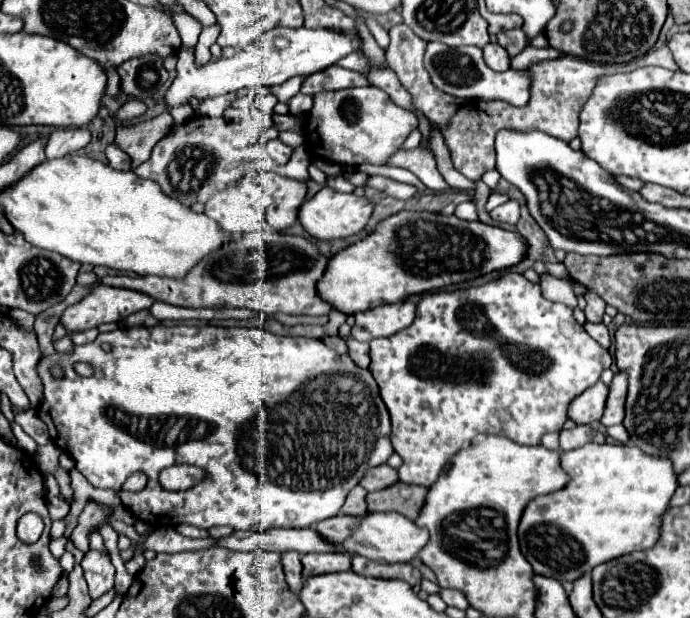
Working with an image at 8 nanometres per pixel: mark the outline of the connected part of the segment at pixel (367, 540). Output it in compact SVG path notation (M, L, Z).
M368 514L362 518L356 532L344 540L344 548L352 554L366 556L374 562L410 562L418 556L418 552L428 544L428 530L416 526L412 520L404 518L404 514Z

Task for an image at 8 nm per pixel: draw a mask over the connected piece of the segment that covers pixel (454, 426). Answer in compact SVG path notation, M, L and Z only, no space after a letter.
M506 272L504 276L500 276L492 282L486 282L482 286L472 286L472 288L466 288L466 290L424 294L422 300L418 302L416 318L414 318L412 326L404 328L400 334L392 334L392 338L372 340L370 342L370 358L372 358L370 370L374 374L374 380L380 386L380 396L382 396L382 400L384 400L388 412L390 412L390 418L392 418L392 446L394 446L396 454L400 454L400 458L404 460L404 464L398 470L400 482L420 484L420 486L426 486L426 488L430 488L436 482L436 478L448 468L448 464L456 456L456 452L470 446L474 436L478 436L478 434L496 434L496 436L500 434L500 436L506 436L506 438L510 438L518 444L536 446L536 444L540 444L540 438L546 432L562 430L564 422L568 420L570 402L576 396L580 396L584 390L594 386L600 380L600 374L606 368L610 368L610 364L612 364L610 352L586 334L586 330L576 322L576 318L572 314L572 308L546 300L540 292L540 284L534 284L534 282L526 280L518 272Z

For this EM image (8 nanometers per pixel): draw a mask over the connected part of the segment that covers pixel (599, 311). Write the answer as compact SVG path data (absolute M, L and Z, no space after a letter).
M588 290L584 294L584 298L588 300L588 306L586 306L586 320L588 322L602 322L602 314L604 314L604 308L606 308L606 302L594 292L594 290Z

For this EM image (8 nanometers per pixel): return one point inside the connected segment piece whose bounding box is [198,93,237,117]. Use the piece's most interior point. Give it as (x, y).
(213, 107)

